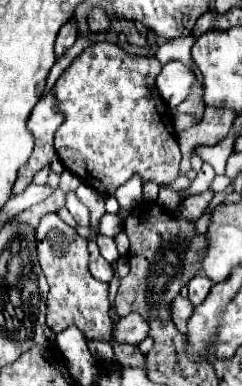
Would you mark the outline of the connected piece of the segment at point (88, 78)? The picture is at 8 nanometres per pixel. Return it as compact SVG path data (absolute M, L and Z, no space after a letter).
M103 41L89 45L57 79L53 95L65 121L55 133L55 149L65 169L79 177L87 187L103 195L113 195L115 189L127 183L135 173L141 175L143 181L157 181L159 185L171 183L181 175L181 151L175 141L173 115L155 87L159 71L161 63L155 57L127 55L115 43Z

